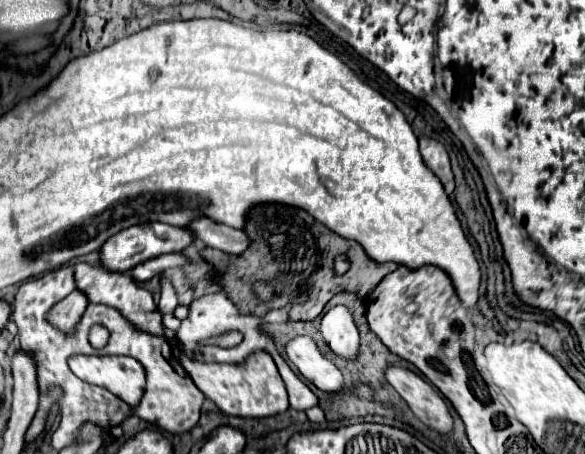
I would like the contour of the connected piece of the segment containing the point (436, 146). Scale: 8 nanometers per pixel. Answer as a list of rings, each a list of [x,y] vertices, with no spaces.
[[[421,135],[421,137],[419,137],[419,151],[421,151],[421,155],[423,155],[425,165],[441,179],[447,195],[451,195],[453,189],[455,189],[455,177],[453,177],[451,161],[449,161],[447,149],[443,147],[443,143],[435,141],[433,137]]]

